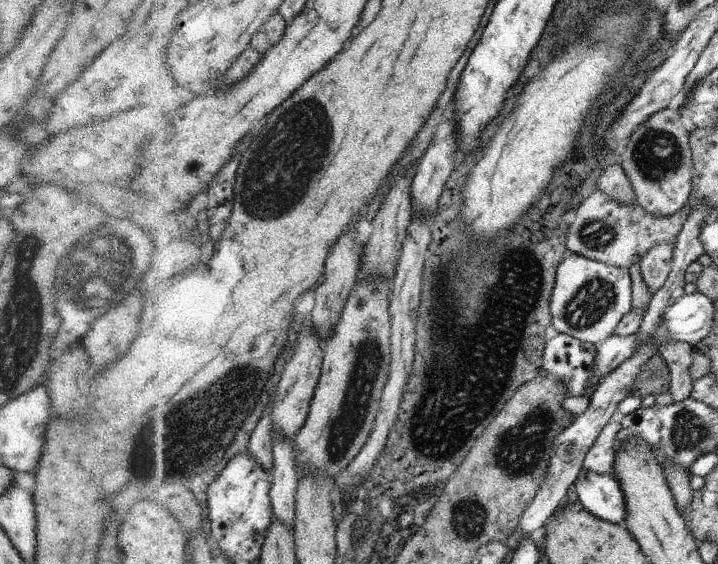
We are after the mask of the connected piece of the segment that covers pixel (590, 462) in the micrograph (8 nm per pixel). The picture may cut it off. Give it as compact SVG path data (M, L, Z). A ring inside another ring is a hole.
M616 411L610 418L610 422L600 430L594 444L586 453L583 470L598 472L598 474L613 475L616 467L616 434L622 428L623 414Z

